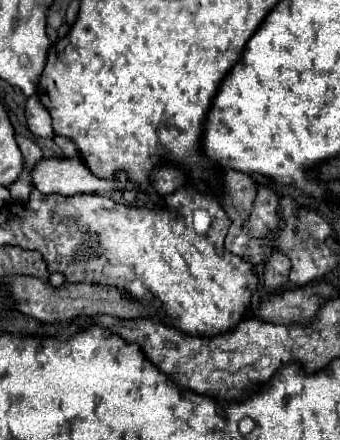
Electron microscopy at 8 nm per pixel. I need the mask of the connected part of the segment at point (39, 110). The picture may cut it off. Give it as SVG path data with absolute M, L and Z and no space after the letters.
M30 96L26 102L26 118L28 118L28 126L30 132L42 138L53 138L52 120L50 114L46 112L46 108L40 104L38 96Z

